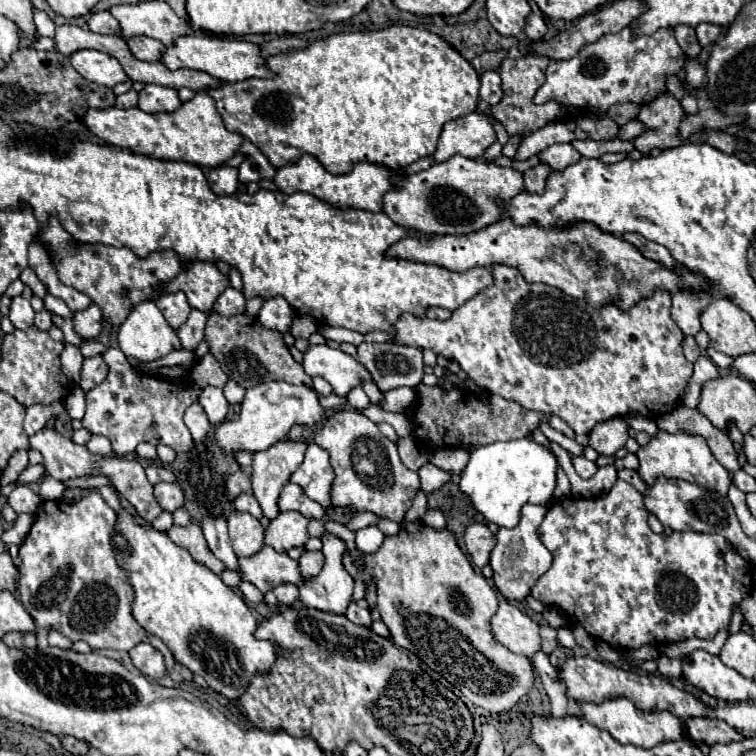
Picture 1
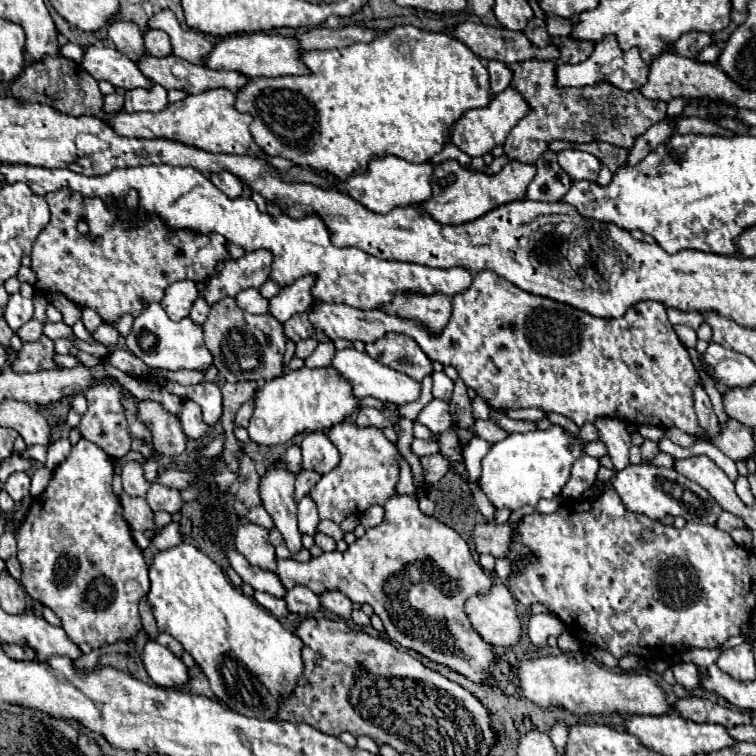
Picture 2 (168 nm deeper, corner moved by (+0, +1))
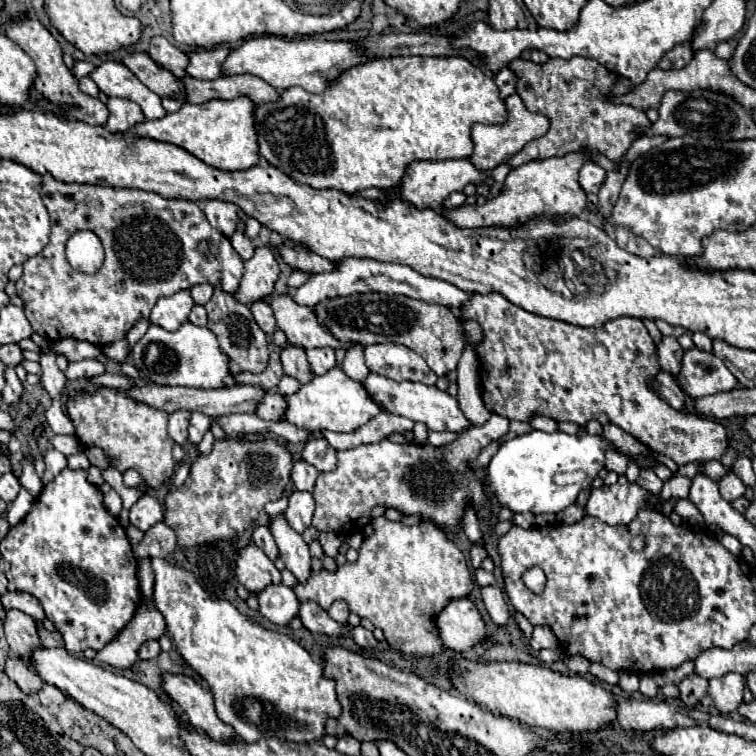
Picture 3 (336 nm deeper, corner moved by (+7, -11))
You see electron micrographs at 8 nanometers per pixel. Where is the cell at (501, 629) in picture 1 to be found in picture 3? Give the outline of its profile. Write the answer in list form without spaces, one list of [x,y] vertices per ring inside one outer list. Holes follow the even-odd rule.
[[[453,598],[435,616],[435,628],[443,646],[457,652],[473,648],[481,638],[487,638],[483,616],[469,598]]]

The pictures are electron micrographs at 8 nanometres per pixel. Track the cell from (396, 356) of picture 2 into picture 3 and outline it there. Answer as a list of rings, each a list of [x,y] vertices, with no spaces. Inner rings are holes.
[[[375,344],[365,348],[365,362],[371,372],[401,380],[413,380],[433,386],[437,382],[437,374],[427,366],[427,362],[413,350],[401,344]]]

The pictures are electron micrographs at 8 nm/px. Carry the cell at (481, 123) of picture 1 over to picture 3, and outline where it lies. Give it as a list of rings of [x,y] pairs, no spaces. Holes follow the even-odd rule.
[[[513,94],[505,100],[507,104],[507,112],[509,112],[509,120],[505,124],[495,124],[495,126],[485,126],[485,124],[475,124],[473,126],[473,142],[475,142],[475,150],[473,156],[469,158],[473,164],[477,164],[477,168],[489,172],[495,166],[507,162],[513,154],[517,154],[527,142],[541,138],[543,134],[547,134],[549,130],[549,118],[543,114],[535,114],[529,112],[521,100],[519,94]]]

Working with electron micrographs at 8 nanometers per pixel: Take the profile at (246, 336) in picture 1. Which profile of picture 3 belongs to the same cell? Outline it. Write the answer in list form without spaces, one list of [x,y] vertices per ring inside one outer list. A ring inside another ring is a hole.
[[[217,288],[211,296],[211,300],[205,304],[205,308],[209,314],[207,328],[211,332],[215,332],[217,340],[221,344],[221,350],[233,360],[233,372],[263,372],[267,368],[267,360],[269,360],[269,338],[257,326],[249,306],[241,304],[235,296]]]

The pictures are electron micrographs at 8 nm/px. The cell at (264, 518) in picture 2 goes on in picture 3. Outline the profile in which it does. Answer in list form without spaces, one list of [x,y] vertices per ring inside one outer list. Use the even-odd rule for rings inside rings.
[[[257,526],[257,528],[253,530],[253,542],[255,542],[271,560],[275,560],[275,558],[279,556],[279,548],[277,548],[277,544],[275,544],[275,540],[273,540],[273,534],[271,534],[271,530],[269,530],[267,526]]]

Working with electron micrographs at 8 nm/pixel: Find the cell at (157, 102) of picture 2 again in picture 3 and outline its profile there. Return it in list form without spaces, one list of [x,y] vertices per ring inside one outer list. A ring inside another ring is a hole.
[[[109,98],[107,100],[107,108],[109,108],[109,120],[107,120],[105,128],[109,132],[127,132],[135,124],[145,120],[141,108],[135,102],[131,102],[131,100]]]

